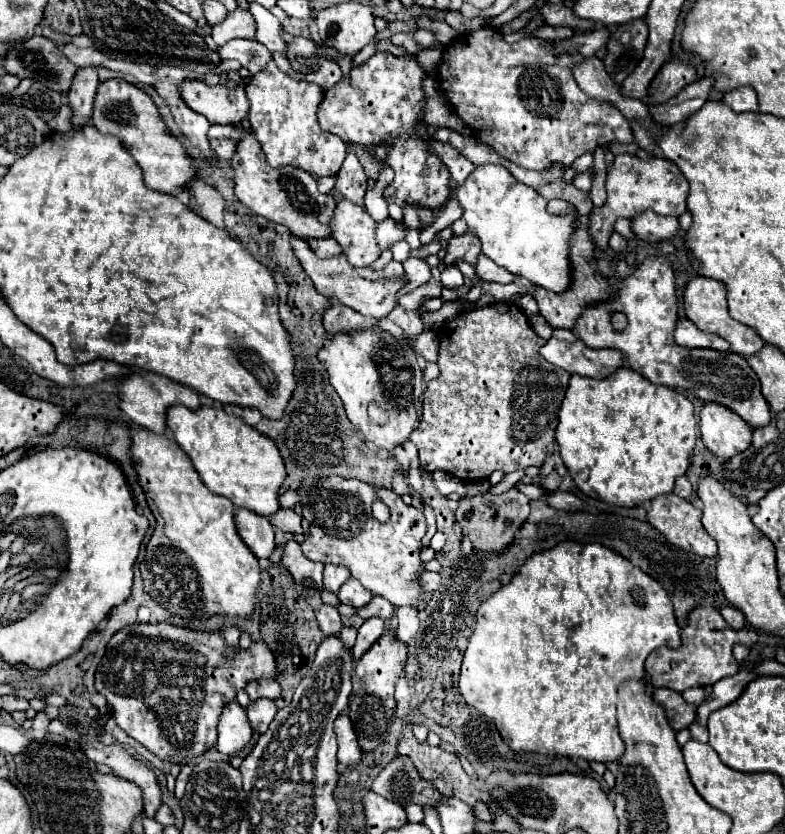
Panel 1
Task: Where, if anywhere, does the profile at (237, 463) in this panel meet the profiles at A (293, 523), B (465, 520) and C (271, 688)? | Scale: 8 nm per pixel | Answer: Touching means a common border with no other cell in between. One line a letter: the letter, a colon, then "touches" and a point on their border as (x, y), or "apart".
A: touches (274, 512)
B: apart
C: apart

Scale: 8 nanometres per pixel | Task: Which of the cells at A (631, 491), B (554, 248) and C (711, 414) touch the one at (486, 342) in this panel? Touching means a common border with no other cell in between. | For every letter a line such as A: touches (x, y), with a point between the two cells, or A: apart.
A: touches (558, 412)
B: apart
C: apart

